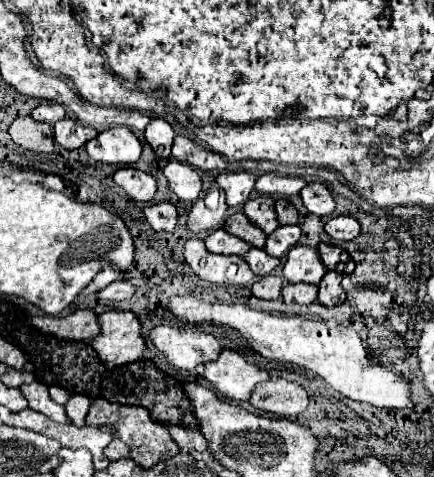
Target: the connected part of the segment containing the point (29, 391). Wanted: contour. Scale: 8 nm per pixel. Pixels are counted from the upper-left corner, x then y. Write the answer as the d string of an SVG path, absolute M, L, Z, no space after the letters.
M41 382L23 384L21 392L23 392L23 396L27 398L31 410L37 410L37 412L45 414L45 416L49 416L51 420L55 420L55 422L59 422L59 424L69 424L69 422L71 422L69 416L65 414L65 408L63 408L61 404L57 404L57 402L51 400L49 390L47 390L45 384L41 384Z

